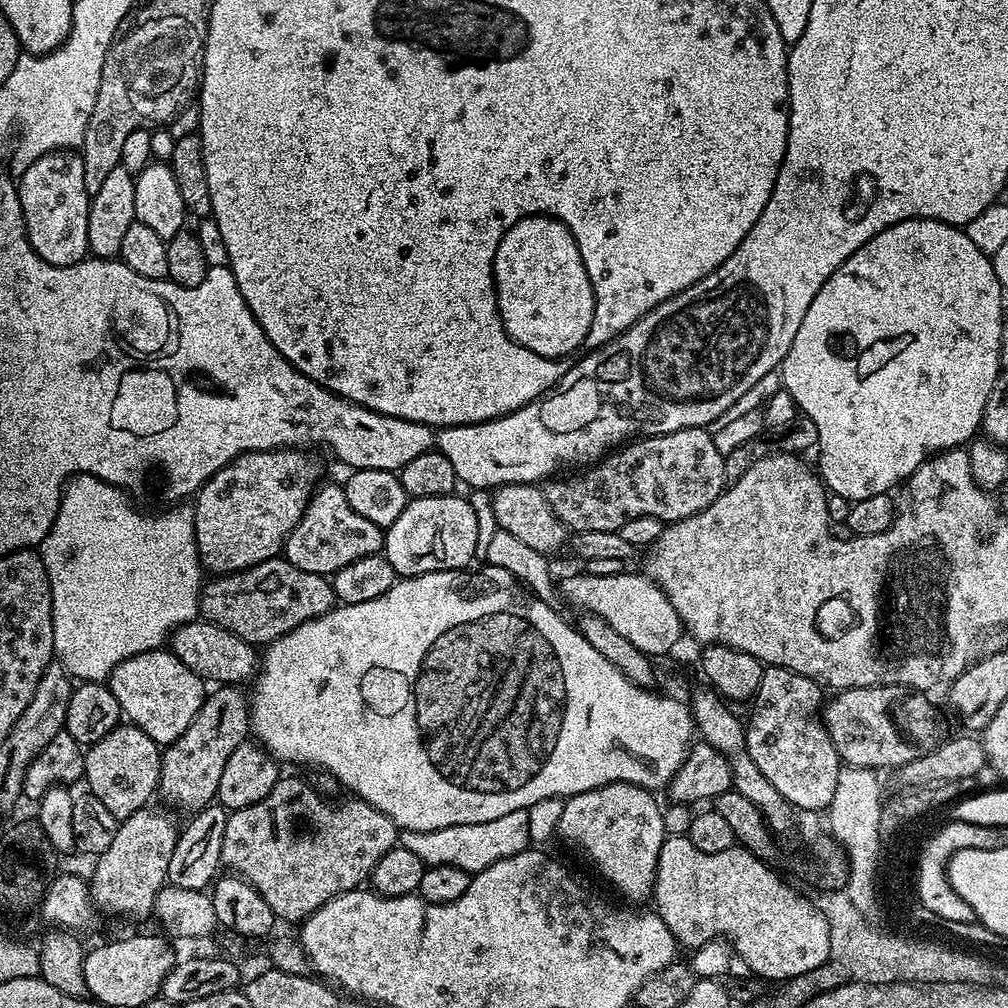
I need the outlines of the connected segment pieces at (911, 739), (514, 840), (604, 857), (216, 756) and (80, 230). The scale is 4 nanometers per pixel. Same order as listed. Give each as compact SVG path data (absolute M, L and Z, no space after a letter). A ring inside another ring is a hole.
M897 684L878 686L877 688L846 688L835 693L832 701L822 708L822 723L836 747L841 761L850 768L892 768L899 770L903 764L917 760L937 743L940 728L936 725L936 712L927 700L927 695L912 694L904 704L905 689Z
M523 808L514 810L514 814L502 814L502 818L494 818L494 822L446 826L442 830L426 830L425 832L401 831L398 844L399 847L418 854L418 858L426 866L458 866L458 870L475 874L486 870L486 866L502 858L510 858L529 847L530 818L528 810Z
M607 784L594 790L586 790L577 796L564 800L564 809L560 819L559 835L565 836L572 844L577 844L592 859L592 864L617 888L625 892L632 900L649 899L652 886L656 882L656 866L658 854L666 839L664 832L664 816L656 805L651 791L633 784Z
M220 686L212 691L205 695L204 705L194 722L186 726L174 743L163 749L160 757L159 795L164 795L173 804L173 809L181 808L187 814L195 814L216 800L218 781L222 779L226 761L250 736L249 697L245 693L243 696L236 686Z
M72 150L38 158L18 180L30 246L54 266L79 264L89 255L88 201L84 158Z

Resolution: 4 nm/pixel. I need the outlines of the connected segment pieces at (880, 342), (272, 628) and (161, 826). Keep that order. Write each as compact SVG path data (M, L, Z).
M903 220L882 230L882 234L874 234L870 242L854 250L854 254L826 278L822 290L814 294L814 302L810 302L810 310L806 310L806 318L802 318L798 334L794 334L794 342L790 342L790 350L778 369L778 376L784 379L783 391L791 394L797 409L818 426L818 475L829 493L841 495L851 502L870 495L891 493L929 456L945 448L967 445L981 431L986 398L990 398L990 390L994 390L994 382L1000 376L999 339L1006 318L1004 295L1005 289L994 272L989 253L978 250L959 227L944 224L941 220Z
M283 558L258 562L241 572L209 580L212 581L200 589L200 616L230 630L230 634L238 634L238 638L253 646L273 644L307 620L331 612L337 603L328 576L298 570L298 566Z
M149 806L130 814L130 818L117 823L114 842L106 846L102 855L95 857L96 869L93 870L92 876L90 875L92 902L99 911L101 908L102 911L109 912L112 916L129 916L132 920L144 920L147 916L153 915L155 898L163 890L168 879L170 858L174 854L178 835L178 824L176 828L176 820L171 816L173 813L168 812L159 812L155 806Z

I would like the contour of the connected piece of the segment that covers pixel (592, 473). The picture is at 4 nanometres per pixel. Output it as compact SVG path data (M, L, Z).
M687 428L661 436L633 439L619 450L605 455L595 466L588 466L577 472L580 473L569 480L552 478L543 485L554 514L558 514L564 527L573 533L586 530L619 532L622 526L626 526L626 522L630 522L630 518L643 516L653 516L665 522L685 520L687 516L706 510L706 506L713 504L726 487L724 455L718 450L718 446L714 446L714 438L708 428Z

